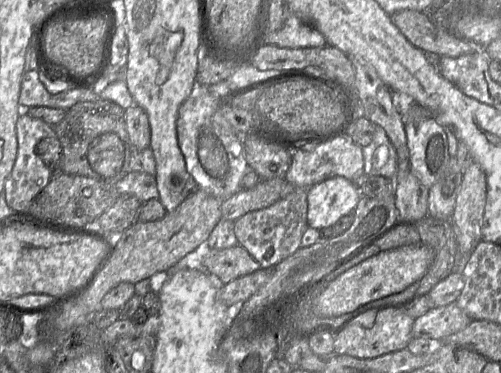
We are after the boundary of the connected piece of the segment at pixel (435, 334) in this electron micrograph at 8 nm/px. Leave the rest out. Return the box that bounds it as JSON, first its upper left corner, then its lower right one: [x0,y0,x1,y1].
[411,302,472,343]

